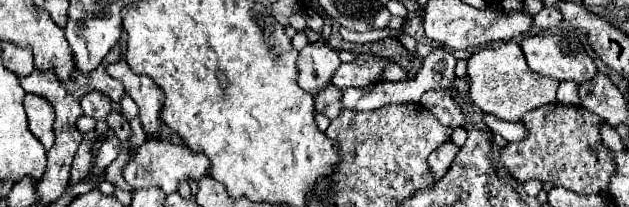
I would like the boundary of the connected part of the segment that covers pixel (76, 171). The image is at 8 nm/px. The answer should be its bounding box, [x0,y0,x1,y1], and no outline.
[68,133,98,185]

